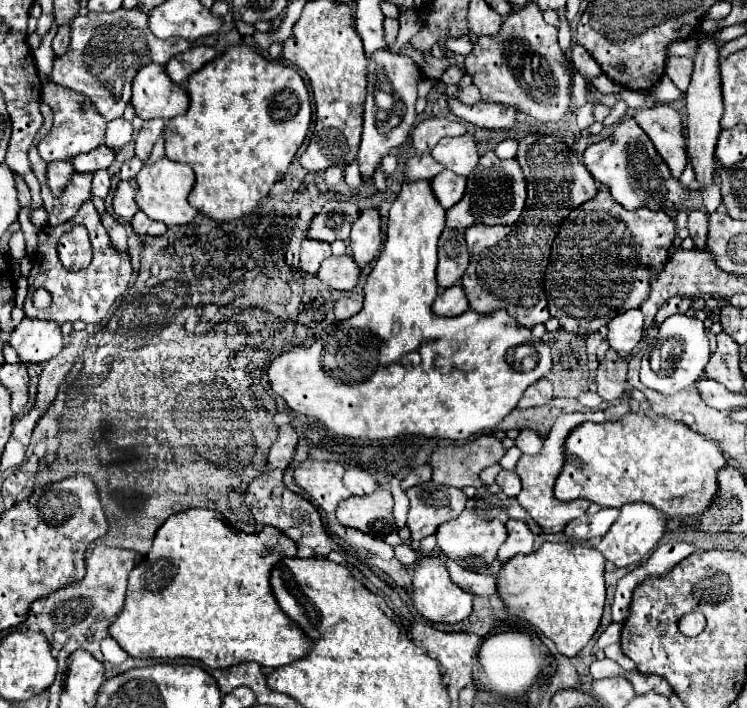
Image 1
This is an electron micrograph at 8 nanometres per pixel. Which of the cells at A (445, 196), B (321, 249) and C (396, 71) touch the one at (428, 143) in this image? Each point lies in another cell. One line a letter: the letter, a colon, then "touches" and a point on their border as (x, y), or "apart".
A: apart
B: apart
C: touches (412, 129)

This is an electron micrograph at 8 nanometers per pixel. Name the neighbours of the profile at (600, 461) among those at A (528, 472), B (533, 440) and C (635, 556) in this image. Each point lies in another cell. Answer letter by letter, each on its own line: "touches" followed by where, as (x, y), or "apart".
A: touches (564, 463)
B: apart
C: touches (647, 505)

